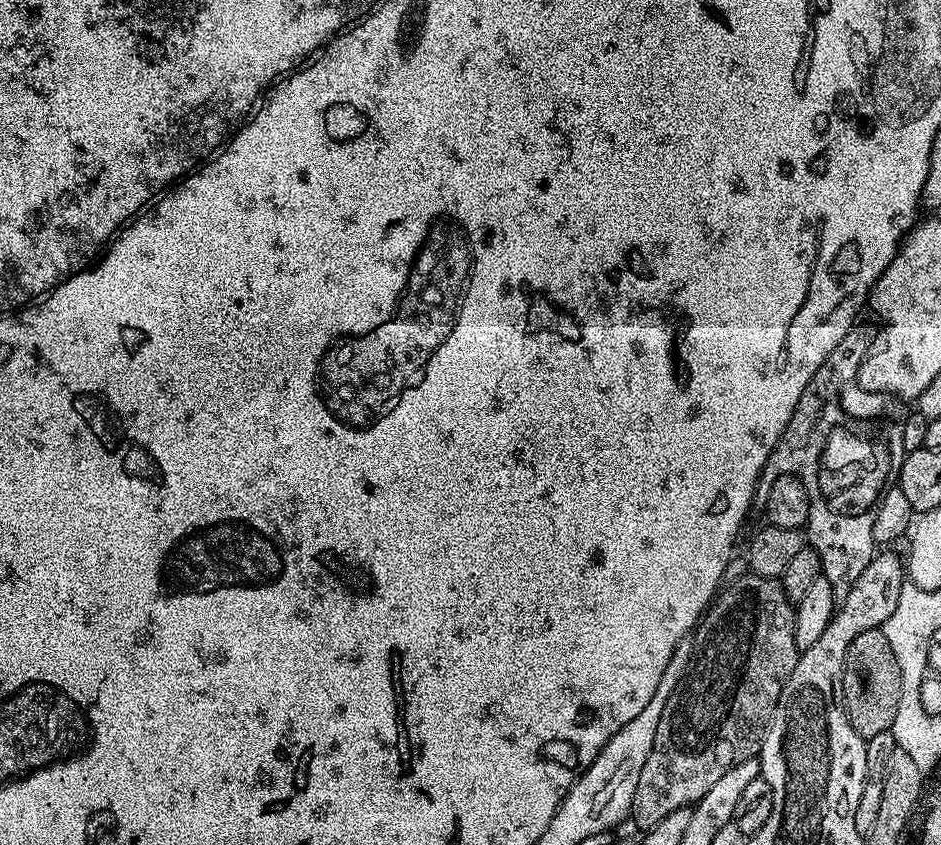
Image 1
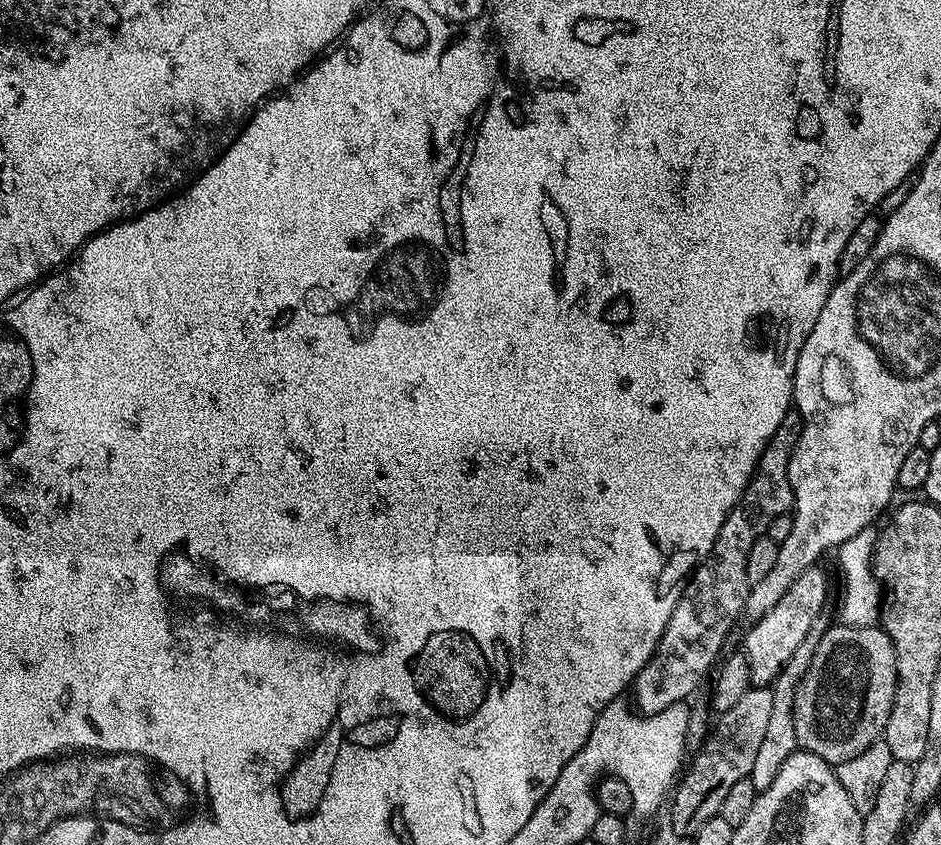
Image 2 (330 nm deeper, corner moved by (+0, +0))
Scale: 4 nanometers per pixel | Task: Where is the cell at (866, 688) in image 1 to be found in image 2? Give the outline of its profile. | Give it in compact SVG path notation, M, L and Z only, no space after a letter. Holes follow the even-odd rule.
M833 623L822 642L818 642L818 650L814 650L814 658L810 658L810 666L796 691L794 734L797 745L833 766L846 762L846 758L854 758L854 754L862 754L866 746L883 737L894 706L895 689L896 651L883 627Z

